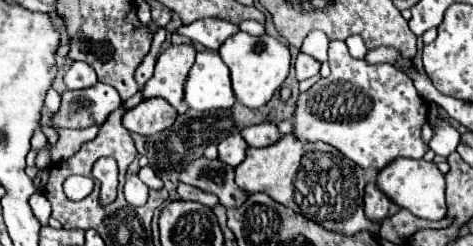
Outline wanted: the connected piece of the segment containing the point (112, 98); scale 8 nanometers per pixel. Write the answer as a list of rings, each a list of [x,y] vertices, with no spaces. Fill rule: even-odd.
[[[96,83],[80,91],[64,91],[60,111],[50,117],[52,129],[88,129],[102,125],[106,117],[122,105],[118,91],[110,85]]]

